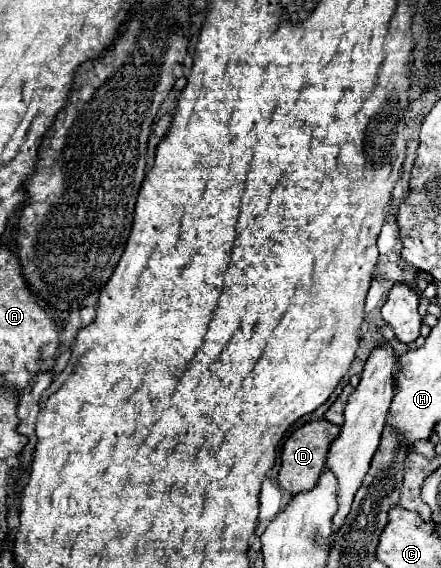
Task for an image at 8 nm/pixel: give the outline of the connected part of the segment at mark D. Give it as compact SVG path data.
M315 420L315 422L307 422L301 428L297 428L283 444L281 450L281 470L279 470L279 486L285 488L291 494L303 492L303 490L311 490L321 474L321 470L325 468L325 458L329 452L331 442L337 438L339 434L339 426L327 422L327 420Z

